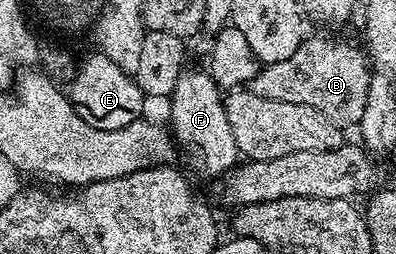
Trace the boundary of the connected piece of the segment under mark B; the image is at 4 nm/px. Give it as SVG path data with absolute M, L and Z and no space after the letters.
M308 37L301 45L297 45L291 57L283 61L264 63L253 80L253 89L257 97L269 97L273 101L290 101L292 105L309 105L309 109L317 109L329 117L339 127L354 128L364 112L366 98L369 96L369 85L372 68L364 52L350 47L347 43L334 43L331 39L314 39Z

